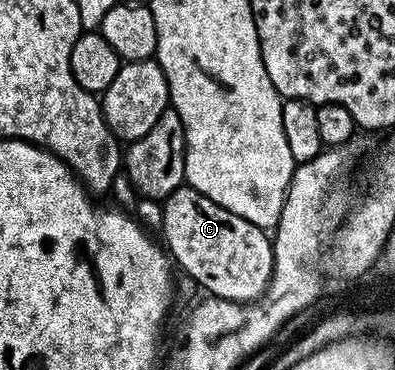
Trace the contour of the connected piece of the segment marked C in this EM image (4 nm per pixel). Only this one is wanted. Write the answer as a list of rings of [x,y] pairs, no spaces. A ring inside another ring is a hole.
[[[191,185],[179,187],[168,195],[162,207],[162,233],[169,256],[192,280],[206,289],[209,296],[236,302],[257,302],[267,294],[275,271],[275,246],[265,228],[255,220],[230,213],[224,206],[218,205],[213,196],[198,193]]]

